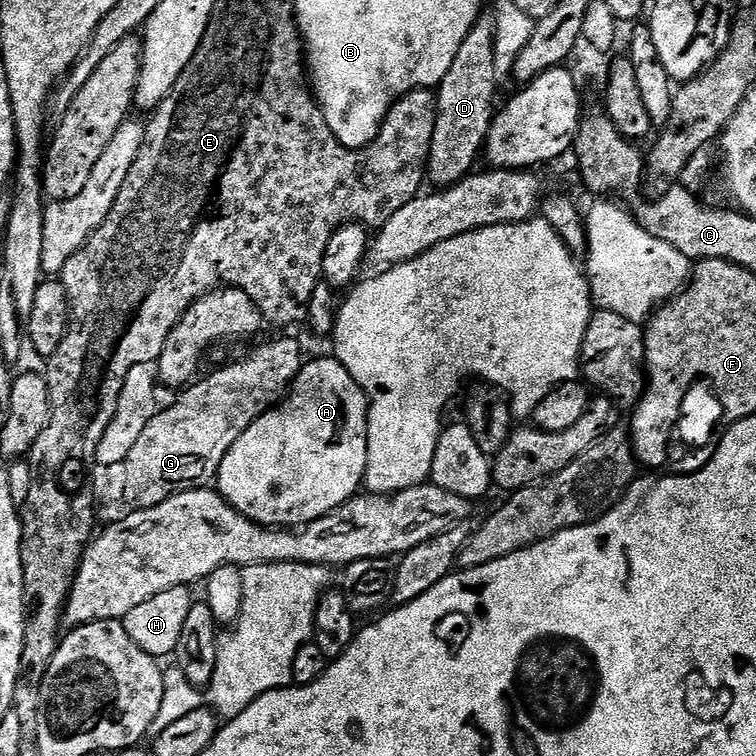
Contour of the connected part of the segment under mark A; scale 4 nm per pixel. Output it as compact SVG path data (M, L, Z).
M331 355L328 356L322 357L321 360L309 359L300 367L296 380L288 389L288 395L275 408L271 408L269 412L257 418L248 427L246 434L242 434L242 438L238 438L238 442L234 442L234 446L230 446L230 450L226 450L226 458L222 458L222 466L214 481L215 487L233 510L242 513L246 518L250 518L255 524L263 524L265 528L296 530L326 514L330 514L335 508L342 506L361 491L366 462L368 461L368 396L358 386L358 382L354 382L350 370L346 370L346 366L342 366L340 360Z

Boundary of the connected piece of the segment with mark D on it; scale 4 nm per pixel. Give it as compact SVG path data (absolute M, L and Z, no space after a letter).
M488 14L481 15L466 34L462 46L458 46L458 54L454 54L454 62L450 62L450 70L446 70L446 78L442 78L442 82L435 89L436 121L434 138L430 142L426 176L431 183L432 180L436 183L433 185L437 189L443 190L457 184L477 167L476 159L481 159L486 134L492 125L492 103L496 100L498 83L494 70L495 33L495 19Z

